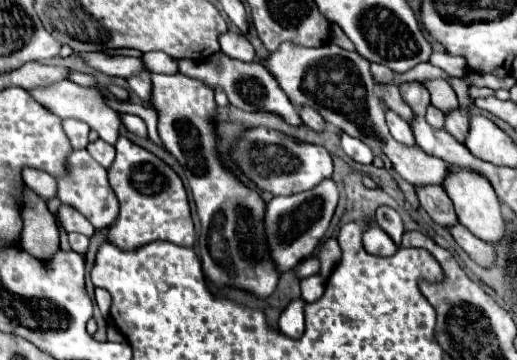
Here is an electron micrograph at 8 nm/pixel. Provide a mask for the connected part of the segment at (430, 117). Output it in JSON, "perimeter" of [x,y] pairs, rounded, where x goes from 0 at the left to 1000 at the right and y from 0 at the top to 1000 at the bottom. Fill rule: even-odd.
{"perimeter":[[[828,297],[828,308],[824,308],[824,336],[836,347],[836,353],[843,353],[843,358],[859,358],[859,314],[855,308],[847,308],[843,297]]]}

